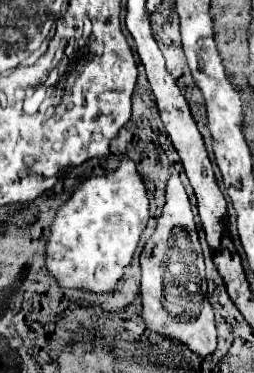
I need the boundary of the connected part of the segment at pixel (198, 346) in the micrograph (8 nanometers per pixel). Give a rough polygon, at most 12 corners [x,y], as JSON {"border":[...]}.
{"border":[[178,175],[140,255],[148,329],[214,353],[202,249]]}

